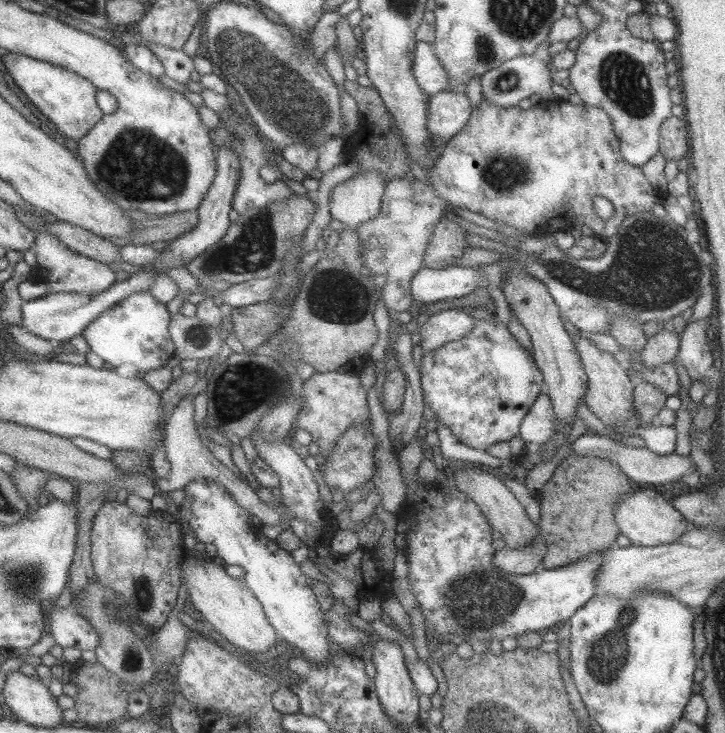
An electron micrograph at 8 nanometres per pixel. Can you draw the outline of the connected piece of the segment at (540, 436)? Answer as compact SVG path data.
M538 394L521 419L519 436L523 442L534 442L542 447L556 430L557 418L547 394Z

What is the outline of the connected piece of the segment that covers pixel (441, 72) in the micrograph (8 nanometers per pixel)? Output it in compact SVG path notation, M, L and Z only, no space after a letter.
M416 41L411 70L415 82L429 97L445 90L449 83L445 68L435 58L434 50L427 42Z

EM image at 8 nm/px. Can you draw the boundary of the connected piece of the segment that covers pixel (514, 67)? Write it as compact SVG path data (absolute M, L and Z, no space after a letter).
M531 54L531 56L515 56L509 60L505 60L497 66L484 72L479 79L481 85L482 100L487 100L489 104L495 106L515 106L519 100L527 100L531 94L549 94L551 90L551 71L549 72L547 64L544 60L539 60Z

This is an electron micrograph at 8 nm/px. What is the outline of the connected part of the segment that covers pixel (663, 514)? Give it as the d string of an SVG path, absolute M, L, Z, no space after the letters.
M634 488L632 494L623 494L623 500L615 504L613 518L619 532L630 540L631 545L635 546L671 544L690 526L685 517L669 504L666 496L652 489Z

